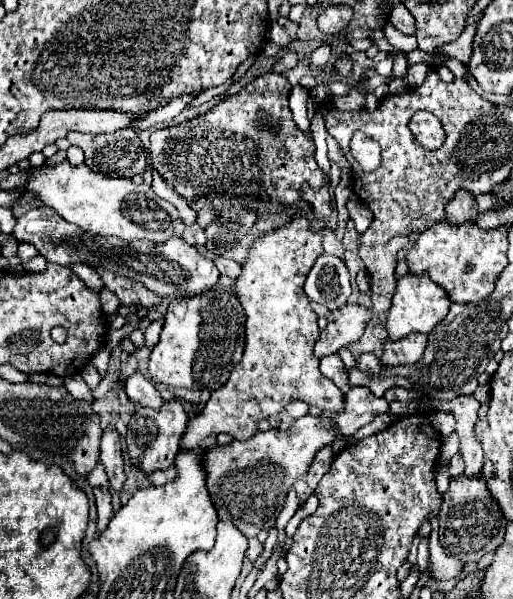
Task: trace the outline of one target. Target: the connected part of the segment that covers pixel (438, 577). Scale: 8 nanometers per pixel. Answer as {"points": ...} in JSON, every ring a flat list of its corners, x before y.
{"points":[[437,517,431,521,433,525,433,531,431,531,431,537,429,537,429,575,435,579,435,581,443,581,443,579,455,579,463,573,463,567,465,563,447,555,445,549,441,547,439,543,439,537,437,537]]}

